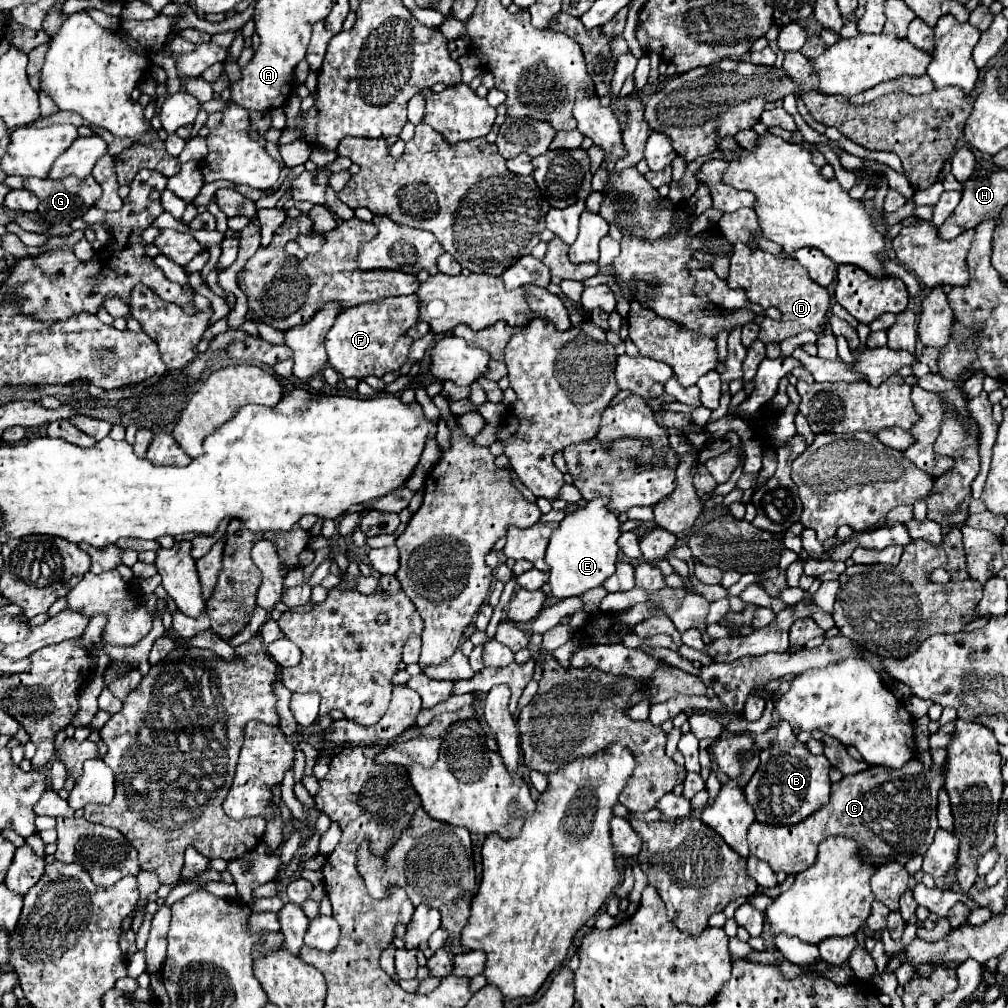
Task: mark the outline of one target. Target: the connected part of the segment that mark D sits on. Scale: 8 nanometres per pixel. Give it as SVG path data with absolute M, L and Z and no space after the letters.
M737 241L731 255L731 269L727 277L727 285L731 289L743 289L749 303L759 305L761 309L775 307L781 313L779 321L763 319L759 339L763 343L777 341L781 343L787 337L799 335L801 331L821 333L827 329L827 311L829 311L829 293L825 287L817 285L805 273L805 267L799 265L797 259L779 259L765 251L751 251L745 243Z

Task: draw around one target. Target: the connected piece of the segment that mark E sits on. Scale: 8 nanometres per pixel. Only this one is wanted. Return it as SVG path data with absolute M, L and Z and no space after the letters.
M597 497L589 501L585 507L567 513L565 519L559 523L559 527L553 531L553 537L547 547L545 561L551 567L549 571L549 585L553 591L553 597L567 599L577 597L591 587L599 587L613 571L617 561L617 539L621 535L619 531L619 519L615 513L607 509L609 497Z

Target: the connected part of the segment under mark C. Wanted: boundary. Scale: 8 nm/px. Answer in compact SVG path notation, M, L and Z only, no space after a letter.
M911 759L901 769L867 767L861 773L847 775L831 787L831 799L817 813L793 827L775 827L753 823L749 829L749 849L755 857L767 861L775 873L801 873L813 865L819 843L829 835L855 839L861 857L873 865L891 861L907 863L913 855L925 855L937 831L937 793L945 783L945 767L925 767Z

